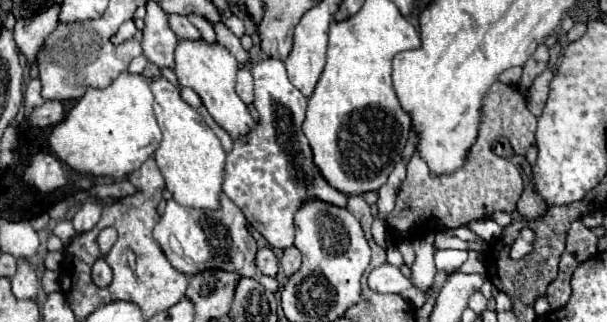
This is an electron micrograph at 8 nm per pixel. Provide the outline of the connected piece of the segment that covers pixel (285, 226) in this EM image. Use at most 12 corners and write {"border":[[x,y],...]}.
{"border":[[280,59],[252,67],[260,121],[234,141],[224,193],[272,247],[294,207],[346,207],[312,163],[308,99]]}

